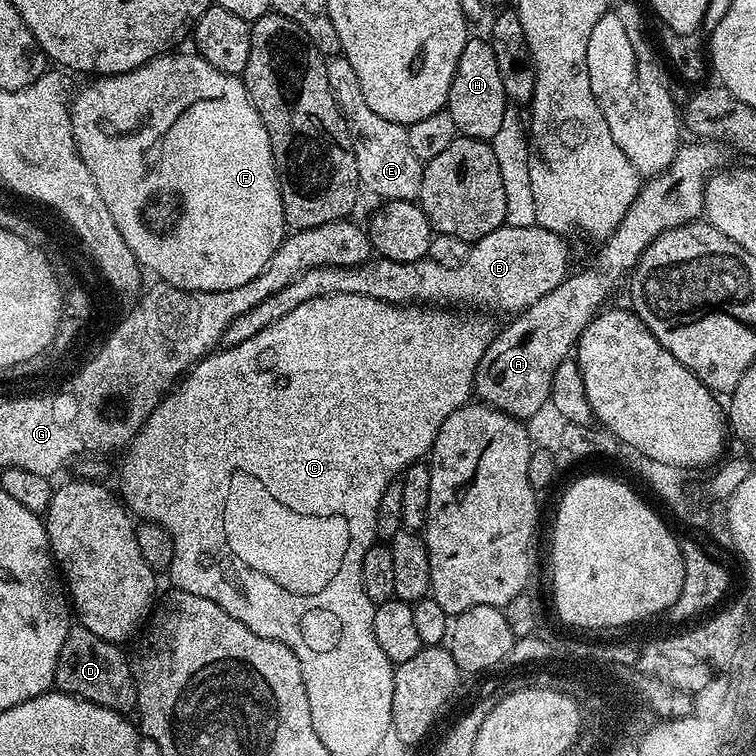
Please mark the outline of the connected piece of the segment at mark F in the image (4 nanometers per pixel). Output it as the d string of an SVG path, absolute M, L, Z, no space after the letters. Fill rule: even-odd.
M169 51L167 54L155 56L150 62L138 66L129 72L123 72L117 76L100 76L93 84L88 84L80 93L73 95L70 100L70 111L72 113L72 133L76 138L76 148L80 151L80 157L84 162L90 174L97 177L102 200L106 202L106 210L112 211L116 223L119 224L118 234L130 246L130 250L136 255L139 263L145 269L155 268L164 273L165 283L173 284L176 288L185 288L191 292L217 292L218 290L234 290L234 286L246 286L258 274L266 271L268 264L274 258L274 254L280 249L286 235L286 225L284 222L284 211L282 210L282 198L280 197L280 179L276 177L276 163L272 157L272 147L270 138L266 134L266 126L254 106L254 102L248 97L248 91L240 76L231 76L206 62L200 56L188 52ZM157 191L169 194L179 193L181 204L186 210L196 210L196 228L190 226L184 232L176 231L171 236L196 236L196 248L176 248L174 250L160 250L154 252L156 248L142 248L142 220L140 217L140 207L144 201Z

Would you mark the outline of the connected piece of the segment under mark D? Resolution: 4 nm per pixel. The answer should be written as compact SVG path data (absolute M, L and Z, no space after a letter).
M82 626L69 628L66 642L62 642L62 654L58 654L55 687L103 708L128 714L136 708L136 677L132 675L130 660L120 648L123 647L119 643L98 638L98 634Z

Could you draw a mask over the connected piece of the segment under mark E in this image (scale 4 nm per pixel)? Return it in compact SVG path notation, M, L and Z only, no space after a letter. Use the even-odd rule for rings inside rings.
M342 54L327 61L326 78L330 78L330 94L334 94L334 102L338 102L338 110L346 122L348 133L352 136L354 162L358 162L361 185L365 189L369 188L374 195L381 196L380 200L384 202L415 201L422 190L424 164L414 158L407 127L390 118L382 118L382 114L374 114L374 110L366 106L366 98L362 98L362 85L358 82L358 73Z

